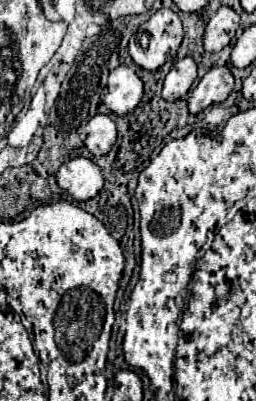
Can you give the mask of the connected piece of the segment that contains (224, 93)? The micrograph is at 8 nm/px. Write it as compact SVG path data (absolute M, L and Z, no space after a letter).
M226 66L212 68L200 78L198 86L192 90L188 98L188 112L198 114L210 104L224 102L232 92L232 88L234 88L234 76L230 74L230 70Z

